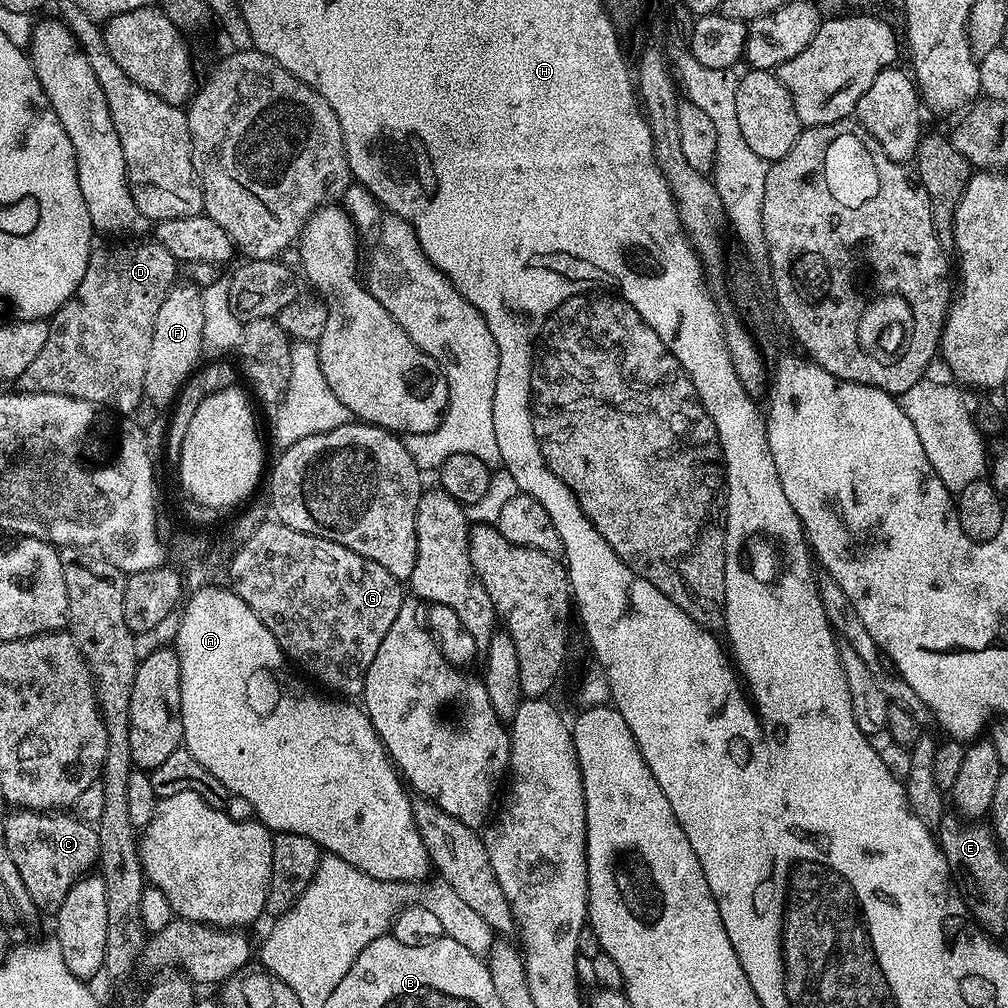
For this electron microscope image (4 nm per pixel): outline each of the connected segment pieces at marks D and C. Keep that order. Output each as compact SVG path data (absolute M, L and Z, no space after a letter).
M144 242L133 243L136 244L133 248L97 247L88 255L82 282L76 284L72 297L50 317L48 337L42 345L42 351L18 377L19 391L62 394L85 400L116 414L132 414L142 404L146 354L150 354L150 338L154 338L154 318L158 318L158 306L162 306L162 298L166 298L173 284L177 283L178 261L174 254L170 254L170 250L162 250L160 244L140 243Z
M12 810L12 813L3 817L6 824L6 850L18 868L22 886L26 886L26 894L30 894L33 909L40 911L41 908L48 914L60 909L70 886L74 886L81 876L93 871L100 855L95 827L75 815L64 815L68 814Z

